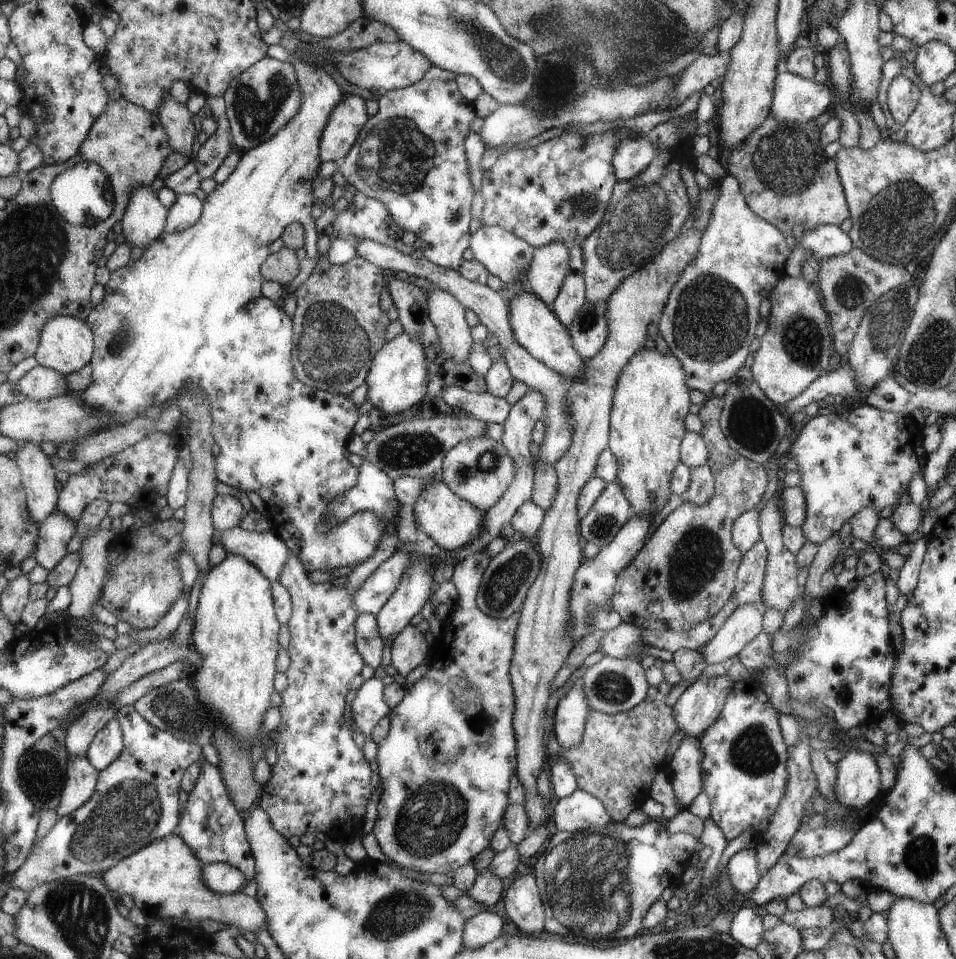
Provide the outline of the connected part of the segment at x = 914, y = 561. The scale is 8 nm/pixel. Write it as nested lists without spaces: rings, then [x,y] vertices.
[[[925,535],[911,543],[911,548],[904,557],[903,566],[897,574],[896,586],[900,594],[912,594],[913,588],[917,585],[918,575],[926,552],[926,544]]]

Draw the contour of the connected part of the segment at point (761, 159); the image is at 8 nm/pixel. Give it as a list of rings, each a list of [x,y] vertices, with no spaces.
[[[770,114],[739,146],[721,155],[727,160],[727,174],[738,181],[749,208],[763,221],[782,232],[783,236],[791,236],[792,228],[797,224],[802,227],[802,232],[807,232],[825,224],[840,226],[845,219],[850,218],[845,190],[837,178],[838,172],[835,172],[835,162],[833,158],[825,156],[823,144],[819,142],[819,132],[821,126],[817,126],[815,120],[805,124],[783,122],[775,120],[775,116]]]

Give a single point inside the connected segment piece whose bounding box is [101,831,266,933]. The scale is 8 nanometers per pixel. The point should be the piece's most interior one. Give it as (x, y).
(164, 879)

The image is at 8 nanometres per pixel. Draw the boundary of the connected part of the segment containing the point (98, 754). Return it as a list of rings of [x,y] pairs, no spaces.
[[[116,717],[99,732],[98,736],[95,736],[89,748],[88,757],[91,764],[101,773],[121,756],[123,748],[125,748],[123,728]]]

